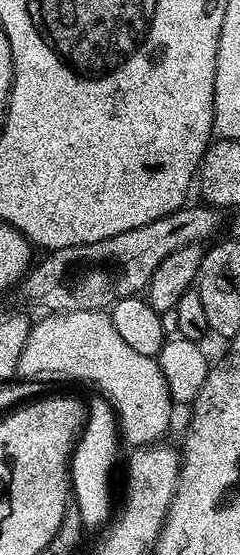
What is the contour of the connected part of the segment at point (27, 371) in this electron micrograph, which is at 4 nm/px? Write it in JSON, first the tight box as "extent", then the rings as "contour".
{"extent":[17,312,154,404],"contour":[[[62,312],[45,314],[41,321],[34,323],[29,330],[29,337],[23,346],[23,354],[17,363],[18,373],[25,378],[48,378],[47,376],[66,376],[69,380],[82,380],[85,384],[94,384],[96,391],[111,404],[119,402],[119,394],[133,392],[133,386],[141,384],[141,374],[145,372],[145,364],[154,357],[139,354],[115,330],[112,315],[100,312]]]}

